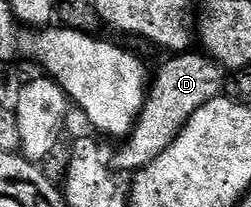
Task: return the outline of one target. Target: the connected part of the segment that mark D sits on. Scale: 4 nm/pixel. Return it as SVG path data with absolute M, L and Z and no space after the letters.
M183 53L168 58L171 60L161 64L156 75L154 72L149 83L147 104L139 115L139 121L135 124L134 131L126 136L124 143L127 144L119 152L114 152L113 163L120 172L134 173L150 165L160 153L169 149L169 145L173 145L181 129L203 105L209 105L224 94L223 82L227 79L226 73L228 74L224 64L206 53L191 54Z

